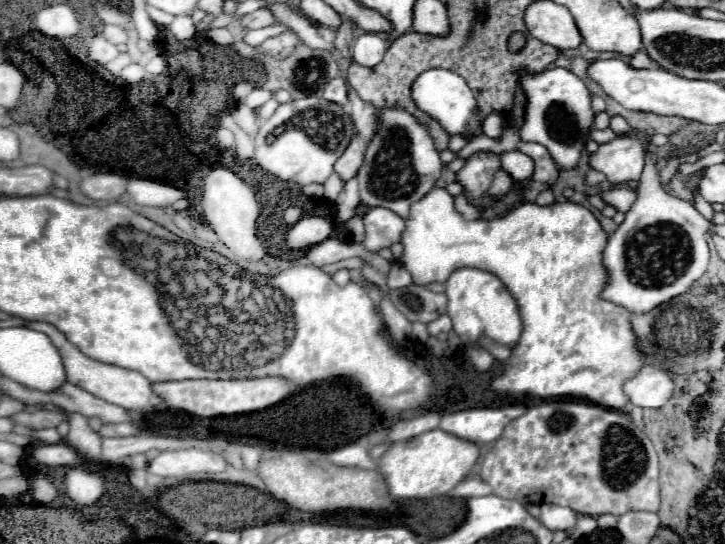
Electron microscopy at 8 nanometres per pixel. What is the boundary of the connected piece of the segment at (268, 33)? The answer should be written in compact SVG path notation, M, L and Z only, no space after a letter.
M269 26L269 28L263 28L263 30L251 30L251 32L247 32L245 42L249 42L249 44L261 44L265 38L277 36L277 34L285 32L285 30L289 30L289 28L287 26Z

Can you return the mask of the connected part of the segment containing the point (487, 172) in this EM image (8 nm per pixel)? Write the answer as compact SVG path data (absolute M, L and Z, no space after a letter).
M479 152L479 154L473 154L467 162L465 168L459 170L459 182L467 188L467 198L481 206L487 202L487 188L491 184L491 178L495 174L495 170L501 168L501 162L497 158L497 154L491 154L491 152Z

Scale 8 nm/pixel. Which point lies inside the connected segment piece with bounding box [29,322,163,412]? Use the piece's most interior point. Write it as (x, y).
(131, 390)

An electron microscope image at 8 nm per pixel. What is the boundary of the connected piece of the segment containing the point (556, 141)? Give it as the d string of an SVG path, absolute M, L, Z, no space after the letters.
M551 68L541 74L525 74L521 76L521 84L529 100L525 122L521 126L521 140L543 144L561 168L577 166L583 146L589 140L589 128L593 126L591 94L587 84L565 68Z

